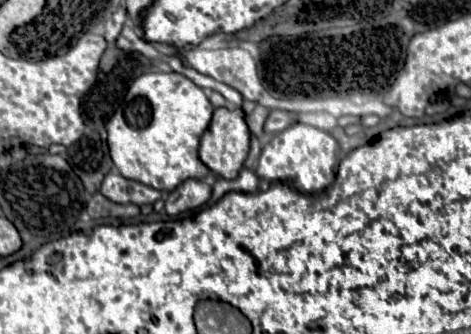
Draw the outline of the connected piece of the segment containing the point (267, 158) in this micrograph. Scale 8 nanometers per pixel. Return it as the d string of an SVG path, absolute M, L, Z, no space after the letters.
M298 123L294 127L288 127L286 131L282 131L276 139L272 139L268 145L264 145L260 159L258 159L258 167L256 167L256 175L260 179L268 179L268 181L282 181L282 183L290 183L296 191L304 193L304 195L314 195L324 191L326 187L330 187L336 179L336 169L338 169L338 141L316 127Z

